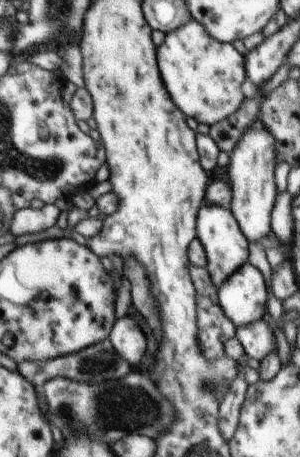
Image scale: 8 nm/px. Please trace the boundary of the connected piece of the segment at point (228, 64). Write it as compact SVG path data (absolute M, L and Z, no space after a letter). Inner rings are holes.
M195 19L166 33L165 43L159 46L159 67L167 79L167 91L175 95L181 111L198 123L211 125L226 119L241 107L246 99L244 91L245 60L232 43L223 43L211 37L205 27Z

